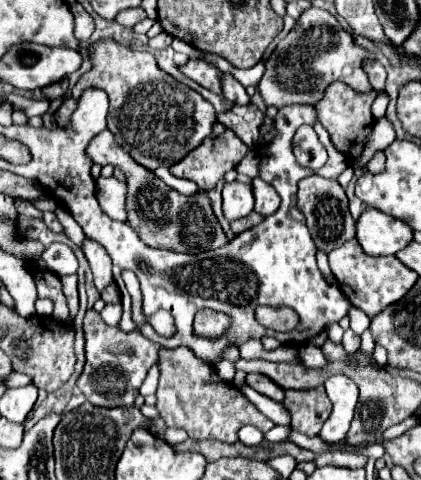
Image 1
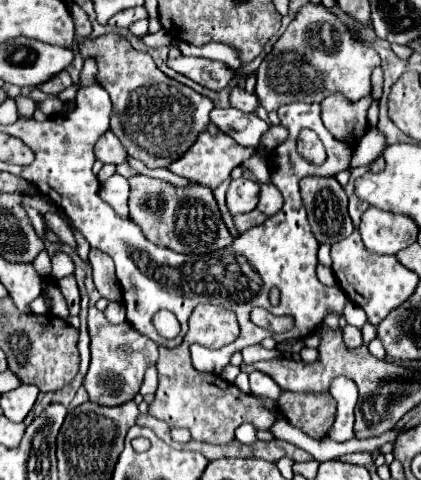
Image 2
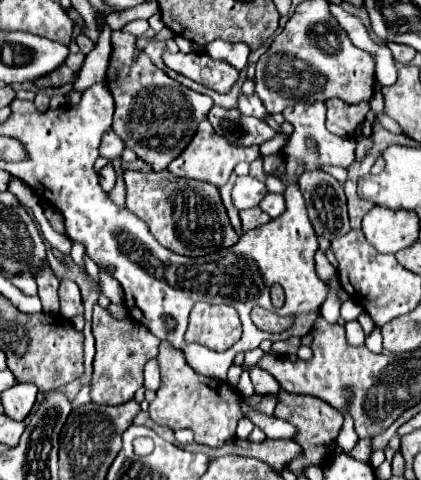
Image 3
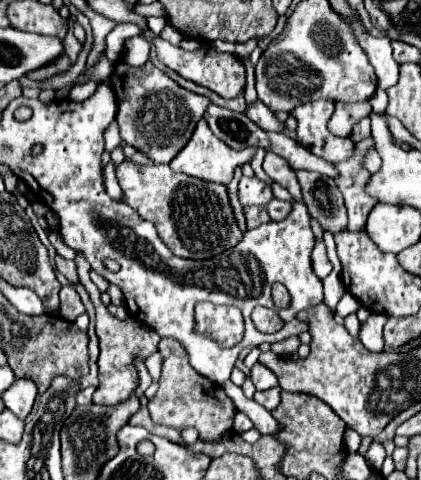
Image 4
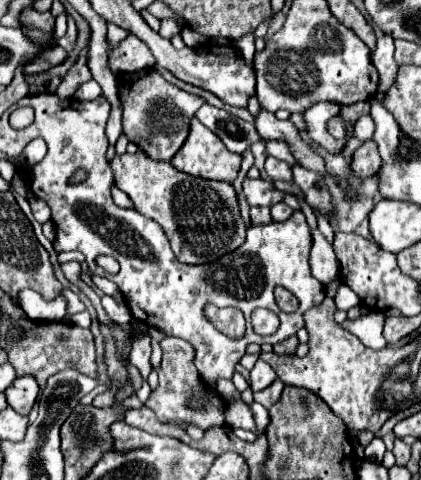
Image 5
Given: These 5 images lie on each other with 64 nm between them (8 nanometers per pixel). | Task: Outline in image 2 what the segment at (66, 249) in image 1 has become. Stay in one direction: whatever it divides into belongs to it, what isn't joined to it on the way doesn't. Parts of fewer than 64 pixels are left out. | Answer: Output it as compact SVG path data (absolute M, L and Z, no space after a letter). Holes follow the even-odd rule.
M62 250L54 252L50 256L50 262L52 262L52 278L60 280L60 278L64 278L68 274L74 274L74 262L66 252L62 252Z

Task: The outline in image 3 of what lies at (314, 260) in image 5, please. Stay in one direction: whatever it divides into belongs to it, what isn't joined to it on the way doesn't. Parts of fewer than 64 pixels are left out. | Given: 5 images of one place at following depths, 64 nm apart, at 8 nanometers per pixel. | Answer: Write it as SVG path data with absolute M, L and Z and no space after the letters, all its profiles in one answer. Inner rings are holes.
M322 252L316 254L316 272L318 272L318 278L320 278L322 282L330 282L330 280L336 276L334 266L328 262L328 258L326 258Z

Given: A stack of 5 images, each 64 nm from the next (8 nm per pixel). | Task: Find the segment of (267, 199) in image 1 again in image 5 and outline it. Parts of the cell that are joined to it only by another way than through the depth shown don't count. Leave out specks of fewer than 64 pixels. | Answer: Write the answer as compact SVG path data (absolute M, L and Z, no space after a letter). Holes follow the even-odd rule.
M278 202L278 204L274 204L272 208L270 208L270 212L272 212L272 220L274 222L284 222L284 220L288 220L290 216L292 216L292 208L290 206L286 206L284 202Z

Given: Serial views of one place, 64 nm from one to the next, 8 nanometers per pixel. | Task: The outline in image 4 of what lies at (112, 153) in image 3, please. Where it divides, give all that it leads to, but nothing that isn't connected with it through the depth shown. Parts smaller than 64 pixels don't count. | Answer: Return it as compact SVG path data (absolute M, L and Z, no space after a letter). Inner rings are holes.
M112 122L110 126L108 126L108 130L104 132L104 140L106 140L106 144L104 144L104 148L118 148L120 144L122 144L122 140L120 140L120 134L118 134L118 128L116 128L116 122Z

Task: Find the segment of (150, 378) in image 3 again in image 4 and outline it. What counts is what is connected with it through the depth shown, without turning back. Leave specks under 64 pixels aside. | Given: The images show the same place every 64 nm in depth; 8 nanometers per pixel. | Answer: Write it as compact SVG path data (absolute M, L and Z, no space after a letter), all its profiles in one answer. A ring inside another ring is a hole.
M158 352L152 358L146 360L146 368L148 368L150 376L152 376L152 382L158 382L158 378L160 378L160 364L162 364L162 360L160 360Z

